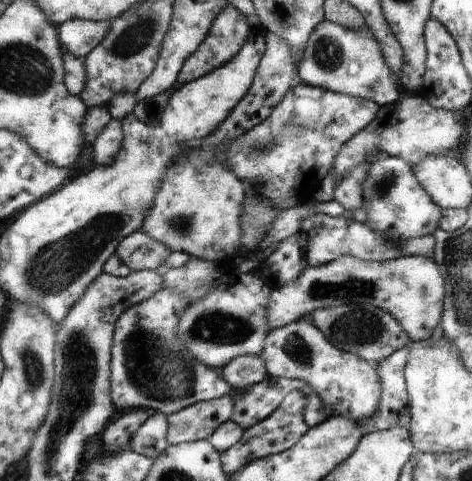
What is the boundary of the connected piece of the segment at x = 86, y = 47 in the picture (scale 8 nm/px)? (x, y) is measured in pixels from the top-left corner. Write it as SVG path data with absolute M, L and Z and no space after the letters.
M72 19L60 26L61 43L77 57L86 57L104 41L111 29L110 20L96 22L86 19Z

